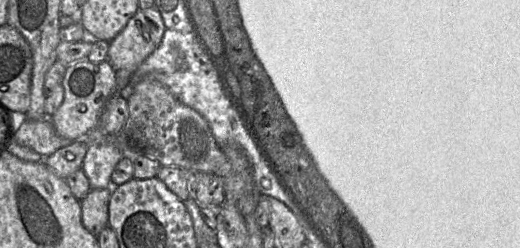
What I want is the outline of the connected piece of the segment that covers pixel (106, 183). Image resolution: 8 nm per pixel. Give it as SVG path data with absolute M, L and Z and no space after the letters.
M114 139L89 145L82 170L89 180L91 189L109 188L113 191L117 185L111 182L111 175L122 158L123 154Z

